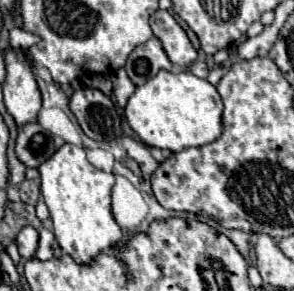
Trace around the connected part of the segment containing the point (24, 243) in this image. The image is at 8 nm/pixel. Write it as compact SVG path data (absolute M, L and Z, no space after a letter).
M24 227L16 237L16 245L24 259L34 257L36 247L38 247L38 231L34 227Z

